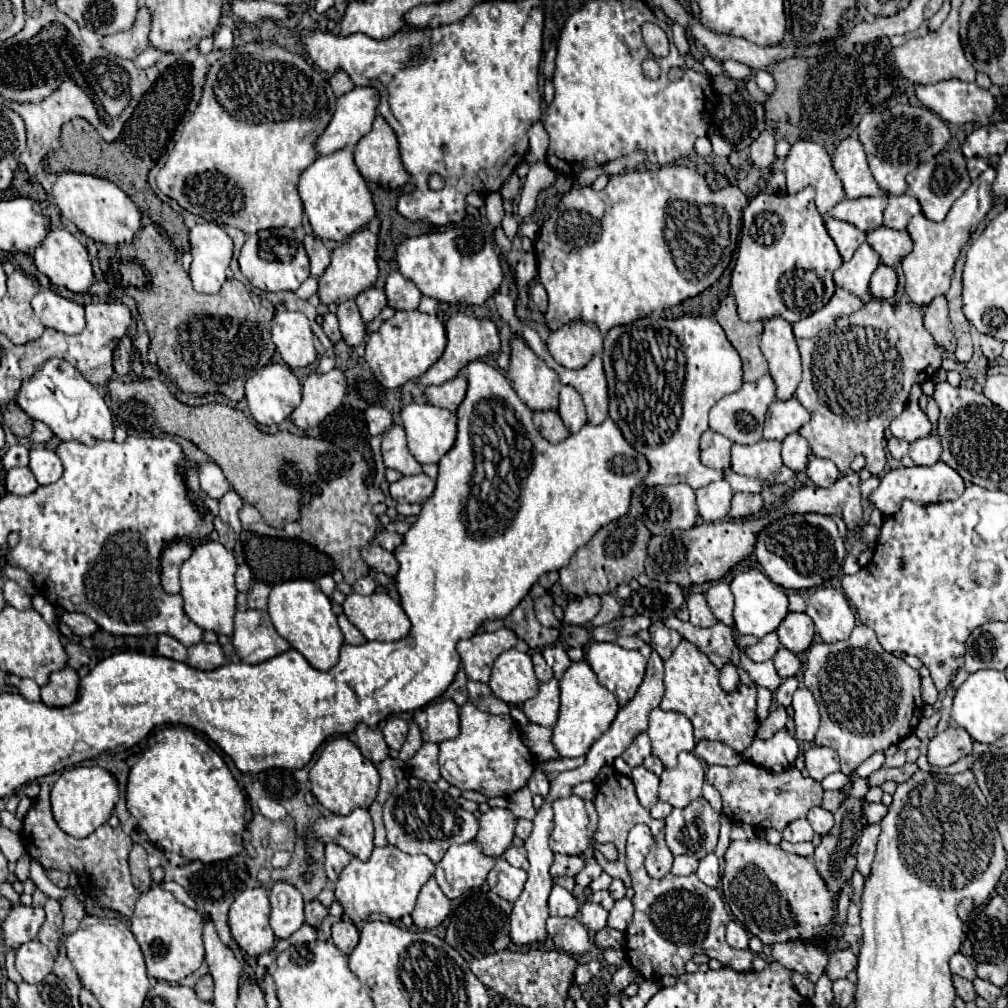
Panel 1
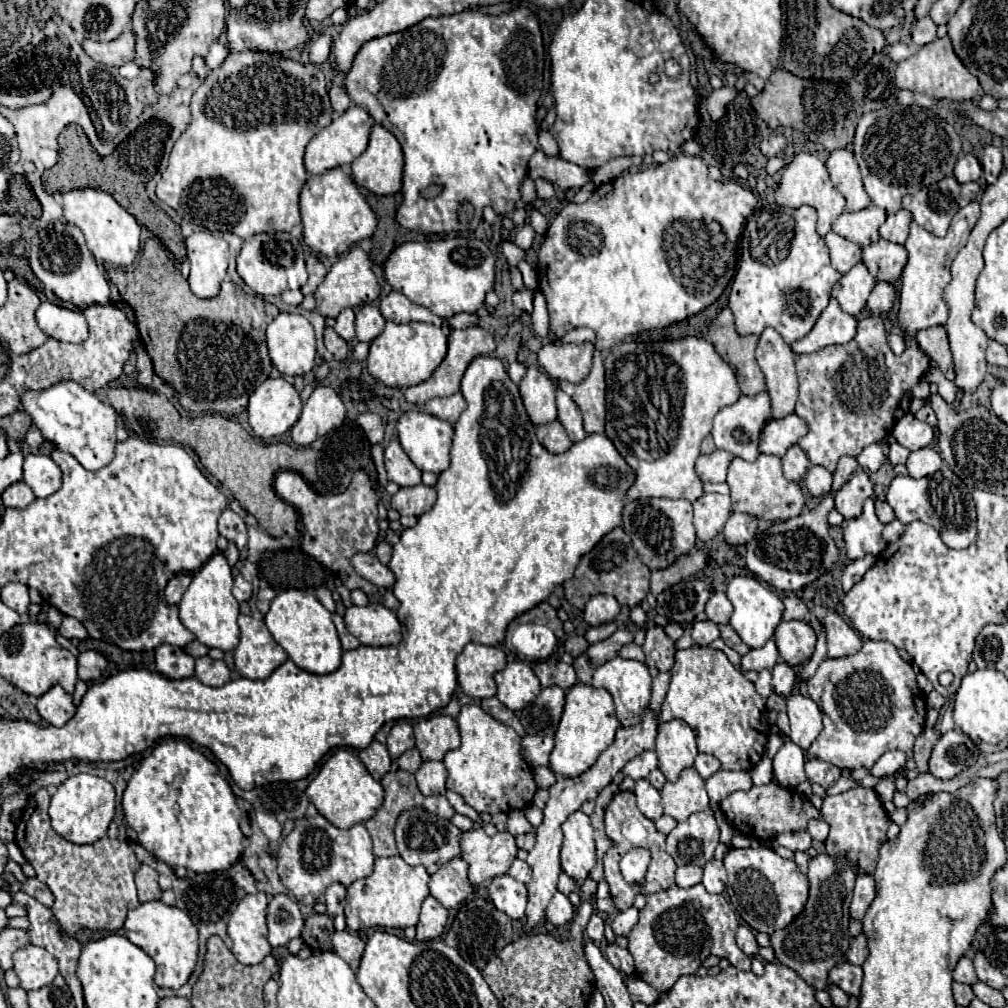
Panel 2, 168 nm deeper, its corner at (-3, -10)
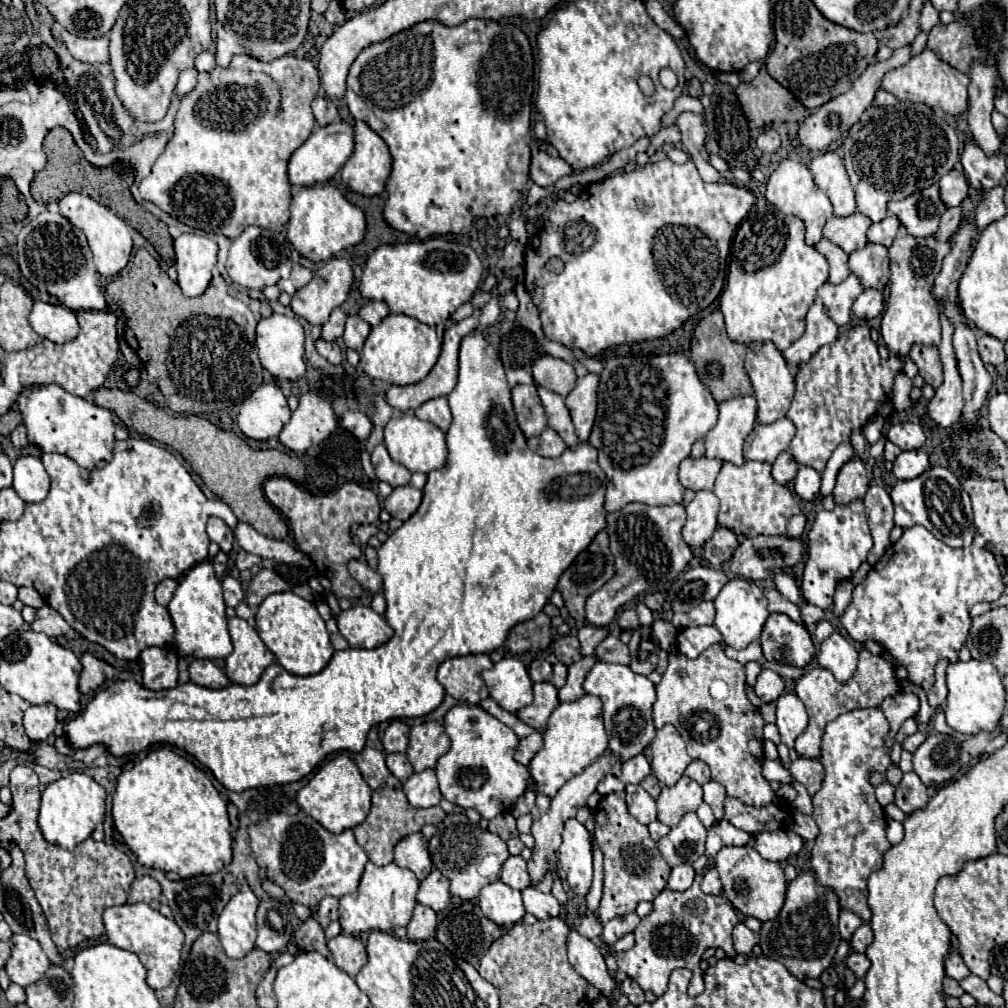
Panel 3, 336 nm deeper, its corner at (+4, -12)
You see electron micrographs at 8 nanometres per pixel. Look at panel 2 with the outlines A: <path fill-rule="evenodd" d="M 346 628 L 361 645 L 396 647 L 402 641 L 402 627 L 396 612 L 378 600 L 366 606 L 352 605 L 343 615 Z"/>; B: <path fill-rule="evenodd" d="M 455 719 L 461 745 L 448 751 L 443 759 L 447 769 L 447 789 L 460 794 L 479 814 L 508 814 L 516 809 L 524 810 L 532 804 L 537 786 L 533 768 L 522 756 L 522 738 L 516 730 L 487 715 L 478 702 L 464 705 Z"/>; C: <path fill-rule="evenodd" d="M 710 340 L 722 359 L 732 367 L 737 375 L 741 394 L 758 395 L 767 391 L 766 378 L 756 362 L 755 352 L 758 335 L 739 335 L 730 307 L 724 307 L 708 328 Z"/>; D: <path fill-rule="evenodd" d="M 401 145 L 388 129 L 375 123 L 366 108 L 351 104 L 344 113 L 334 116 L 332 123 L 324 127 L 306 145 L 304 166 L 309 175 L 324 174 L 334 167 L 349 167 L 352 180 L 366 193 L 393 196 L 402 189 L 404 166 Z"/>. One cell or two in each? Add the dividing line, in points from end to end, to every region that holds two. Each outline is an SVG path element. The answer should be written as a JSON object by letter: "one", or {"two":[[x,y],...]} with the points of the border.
{"A":"one","B":"one","C":"one","D":{"two":[[375,123],[369,132],[367,147],[349,167]]}}

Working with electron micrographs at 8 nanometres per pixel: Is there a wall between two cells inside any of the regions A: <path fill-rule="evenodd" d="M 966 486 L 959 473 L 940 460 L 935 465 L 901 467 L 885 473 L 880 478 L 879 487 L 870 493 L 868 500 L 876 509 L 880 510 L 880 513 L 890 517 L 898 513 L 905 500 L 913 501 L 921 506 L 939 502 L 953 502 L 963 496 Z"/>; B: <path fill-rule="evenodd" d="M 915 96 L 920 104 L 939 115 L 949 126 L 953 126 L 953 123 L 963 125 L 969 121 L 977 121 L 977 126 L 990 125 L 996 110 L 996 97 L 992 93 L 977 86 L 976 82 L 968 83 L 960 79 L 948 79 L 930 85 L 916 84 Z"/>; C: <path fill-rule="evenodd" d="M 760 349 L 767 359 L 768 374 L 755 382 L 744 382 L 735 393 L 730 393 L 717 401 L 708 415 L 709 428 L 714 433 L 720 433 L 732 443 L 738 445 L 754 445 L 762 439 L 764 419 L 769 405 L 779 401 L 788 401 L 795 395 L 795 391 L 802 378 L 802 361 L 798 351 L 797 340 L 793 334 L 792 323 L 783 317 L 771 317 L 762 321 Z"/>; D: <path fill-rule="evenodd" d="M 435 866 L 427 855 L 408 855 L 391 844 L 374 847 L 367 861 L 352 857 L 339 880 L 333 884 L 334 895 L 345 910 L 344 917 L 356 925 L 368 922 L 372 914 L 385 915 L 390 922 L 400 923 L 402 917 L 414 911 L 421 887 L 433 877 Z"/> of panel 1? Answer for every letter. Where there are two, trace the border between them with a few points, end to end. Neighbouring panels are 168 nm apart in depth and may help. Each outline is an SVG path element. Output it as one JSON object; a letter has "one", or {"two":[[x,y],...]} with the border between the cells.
{"A":"one","B":"one","C":{"two":[[768,373],[775,386],[776,399]]},"D":"one"}

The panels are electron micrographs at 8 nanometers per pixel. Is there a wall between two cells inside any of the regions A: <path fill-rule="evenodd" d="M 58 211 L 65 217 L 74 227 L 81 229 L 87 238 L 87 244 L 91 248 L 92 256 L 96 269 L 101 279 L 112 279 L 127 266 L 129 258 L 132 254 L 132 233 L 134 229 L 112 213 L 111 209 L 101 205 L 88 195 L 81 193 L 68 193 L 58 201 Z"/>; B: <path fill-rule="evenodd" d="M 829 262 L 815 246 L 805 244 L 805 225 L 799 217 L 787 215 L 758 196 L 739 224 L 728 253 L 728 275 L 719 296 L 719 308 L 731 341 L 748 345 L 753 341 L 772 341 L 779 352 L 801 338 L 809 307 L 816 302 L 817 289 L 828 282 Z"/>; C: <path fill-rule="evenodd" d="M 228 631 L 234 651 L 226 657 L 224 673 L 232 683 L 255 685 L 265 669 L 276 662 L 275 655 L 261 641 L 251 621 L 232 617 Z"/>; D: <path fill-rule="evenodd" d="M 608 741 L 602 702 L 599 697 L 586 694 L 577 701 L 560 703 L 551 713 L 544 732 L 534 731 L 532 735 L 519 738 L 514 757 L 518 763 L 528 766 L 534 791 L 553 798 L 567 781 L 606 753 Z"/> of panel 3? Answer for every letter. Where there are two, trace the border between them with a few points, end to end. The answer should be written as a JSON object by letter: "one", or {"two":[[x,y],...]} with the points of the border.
{"A":"one","B":"one","C":"one","D":{"two":[[542,732],[542,746],[530,759],[528,766]]}}

